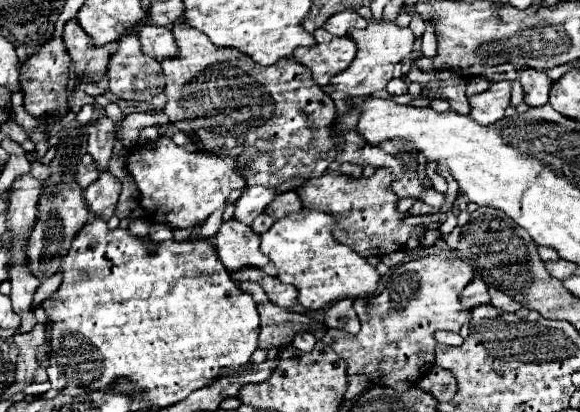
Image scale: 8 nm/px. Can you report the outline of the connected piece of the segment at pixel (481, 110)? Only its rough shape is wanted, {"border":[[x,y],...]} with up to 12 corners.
{"border":[[510,82],[472,96],[470,118],[482,126],[504,118]]}

